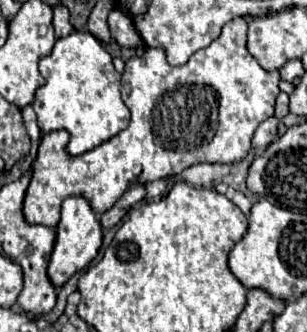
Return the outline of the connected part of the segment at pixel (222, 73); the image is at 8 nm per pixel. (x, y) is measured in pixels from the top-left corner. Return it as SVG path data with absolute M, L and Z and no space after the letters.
M237 17L233 21L229 21L221 35L205 49L199 49L197 53L191 55L191 59L181 65L181 67L171 67L167 61L165 61L165 53L161 53L161 49L147 49L143 57L131 57L127 63L125 63L125 73L121 77L121 97L125 101L125 105L129 107L131 111L131 123L127 129L119 131L117 135L113 135L109 141L97 145L95 149L87 151L87 153L81 153L81 155L69 155L65 153L65 145L69 141L69 133L65 131L51 131L51 133L45 133L43 139L41 139L41 145L39 145L39 151L37 151L37 159L33 161L33 167L31 167L31 181L29 181L29 187L25 191L25 201L23 201L23 215L25 215L25 221L29 225L37 223L37 225L47 225L47 227L55 227L59 223L59 213L61 213L61 203L63 199L67 197L85 197L91 205L91 209L95 213L103 213L107 209L111 209L115 205L115 201L131 187L131 185L145 185L149 181L157 181L157 179L163 179L163 177L173 177L173 175L179 175L183 173L187 167L191 165L197 165L197 163L237 163L245 157L245 153L251 149L251 137L255 133L255 129L259 127L261 121L269 119L273 115L273 109L275 109L275 97L279 95L279 73L277 71L265 71L261 69L261 65L257 63L257 59L247 51L247 21L243 17Z

